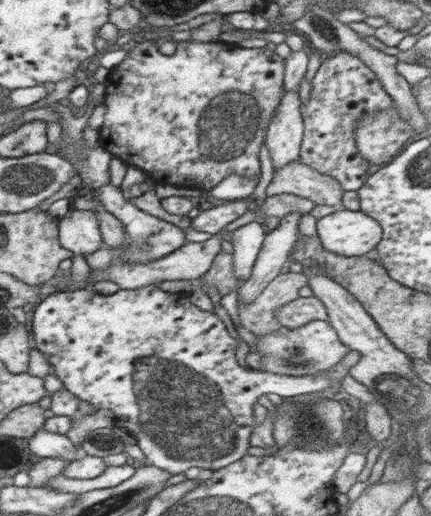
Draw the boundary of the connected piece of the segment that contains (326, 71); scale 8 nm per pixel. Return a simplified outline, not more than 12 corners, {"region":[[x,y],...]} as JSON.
{"region":[[358,56],[324,60],[300,106],[299,161],[357,191],[356,124],[392,97]]}

